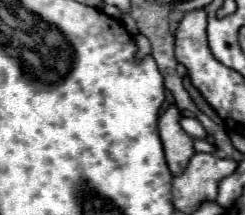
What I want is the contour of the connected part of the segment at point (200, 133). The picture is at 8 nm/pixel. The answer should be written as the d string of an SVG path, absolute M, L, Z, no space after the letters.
M182 118L180 126L186 130L186 134L190 138L206 138L206 130L202 128L202 124L196 118Z

